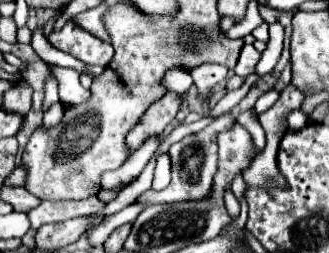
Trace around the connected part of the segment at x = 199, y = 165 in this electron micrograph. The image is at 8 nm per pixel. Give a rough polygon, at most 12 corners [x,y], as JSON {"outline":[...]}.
{"outline":[[227,112],[169,148],[171,184],[139,200],[201,200],[217,172]]}

